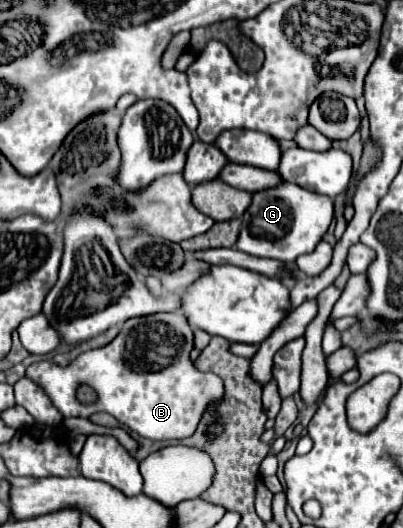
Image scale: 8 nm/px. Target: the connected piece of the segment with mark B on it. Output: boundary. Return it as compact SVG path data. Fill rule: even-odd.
M154 313L144 317L134 317L126 321L118 333L118 337L108 343L106 347L92 349L86 353L80 353L70 365L60 367L52 361L40 361L32 363L26 369L26 377L32 379L36 385L42 387L42 391L50 397L52 405L62 413L62 417L90 417L92 413L106 411L114 415L122 425L130 427L140 437L156 439L156 441L168 441L168 439L186 439L192 437L196 431L204 411L212 403L220 403L224 397L224 383L214 373L200 373L194 369L190 361L192 351L192 329L186 325L186 319L180 317L180 313ZM80 385L88 385L96 391L96 401L86 405L80 403L76 397L76 389Z

